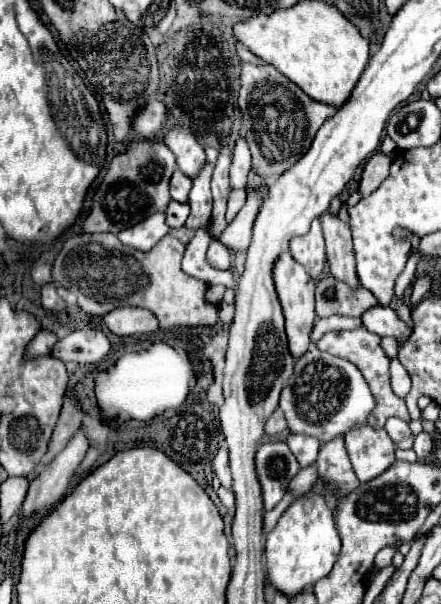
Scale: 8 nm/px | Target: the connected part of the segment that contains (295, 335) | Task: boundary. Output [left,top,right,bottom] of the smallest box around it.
[274,252,316,358]

